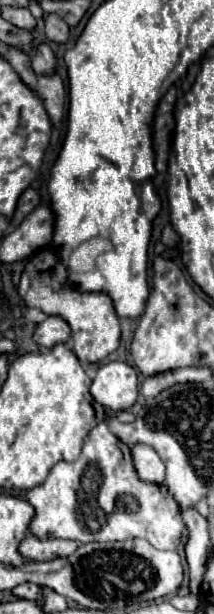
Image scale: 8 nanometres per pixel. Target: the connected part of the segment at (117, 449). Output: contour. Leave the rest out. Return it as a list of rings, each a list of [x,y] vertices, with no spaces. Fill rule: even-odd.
[[[107,422],[97,424],[87,434],[83,452],[75,462],[57,462],[47,480],[25,490],[23,496],[35,508],[27,532],[41,540],[63,538],[89,544],[95,540],[145,538],[159,550],[177,550],[185,530],[175,498],[165,486],[139,480],[131,452],[111,434]]]

